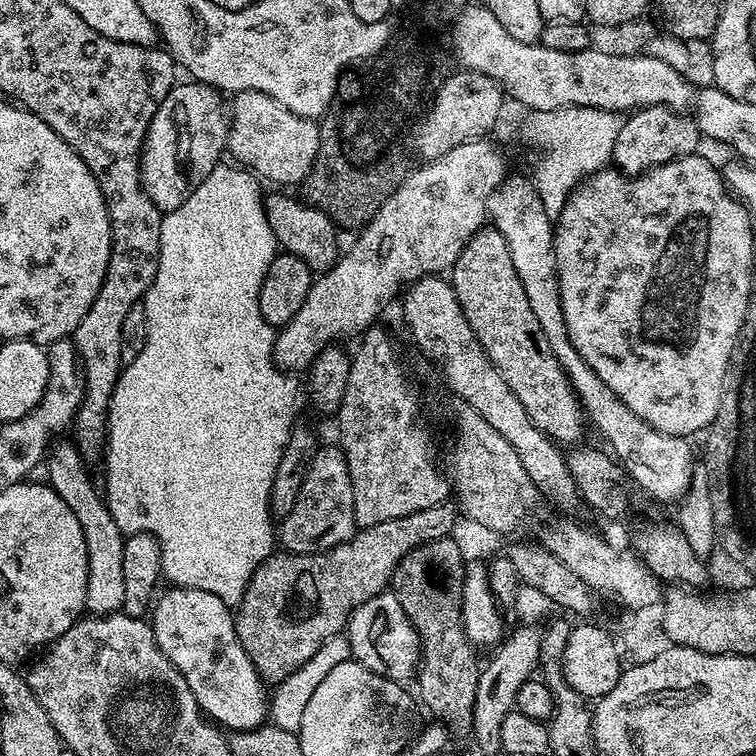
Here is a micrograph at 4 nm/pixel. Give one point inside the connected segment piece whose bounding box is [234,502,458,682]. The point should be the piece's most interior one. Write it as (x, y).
(296, 601)

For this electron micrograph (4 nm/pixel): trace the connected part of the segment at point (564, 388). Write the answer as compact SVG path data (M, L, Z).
M480 228L472 235L470 242L466 242L450 269L450 283L462 305L462 314L466 314L466 322L470 322L470 330L474 330L482 350L490 358L498 374L506 378L506 386L514 390L518 402L522 402L526 414L530 414L530 422L534 422L538 430L542 430L561 446L579 445L583 441L580 439L584 436L586 414L576 397L572 381L565 374L558 358L554 358L554 350L550 350L550 342L546 342L546 334L538 318L534 318L534 310L530 310L526 290L522 290L522 282L518 282L518 270L514 270L514 262L510 259L510 246L506 246L506 238L502 238L497 228Z

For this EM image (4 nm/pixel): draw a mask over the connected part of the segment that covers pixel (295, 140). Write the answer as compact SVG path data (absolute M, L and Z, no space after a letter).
M237 92L230 100L227 151L231 159L255 174L261 181L273 180L276 186L299 186L310 174L317 156L320 155L320 125L311 116L299 116L294 110L286 110L282 102L274 102L261 92Z

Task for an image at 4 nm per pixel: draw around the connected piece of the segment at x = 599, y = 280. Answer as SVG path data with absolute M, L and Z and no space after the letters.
M701 154L680 156L662 166L643 172L640 176L626 176L615 167L607 166L598 172L584 177L575 190L568 195L564 209L555 217L552 245L556 259L556 277L560 283L560 305L566 334L578 350L578 354L598 374L622 403L642 422L662 430L662 434L681 436L683 432L700 429L704 421L712 419L718 407L720 391L723 390L723 378L726 377L725 365L729 357L732 338L739 328L744 313L744 300L748 289L748 269L751 252L749 235L750 217L741 200L737 200L728 190L719 167L715 168Z

